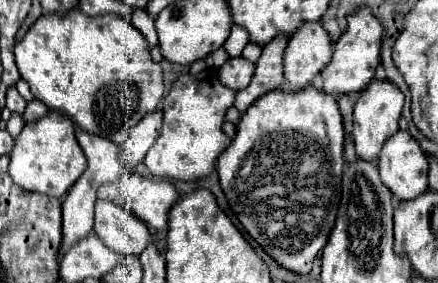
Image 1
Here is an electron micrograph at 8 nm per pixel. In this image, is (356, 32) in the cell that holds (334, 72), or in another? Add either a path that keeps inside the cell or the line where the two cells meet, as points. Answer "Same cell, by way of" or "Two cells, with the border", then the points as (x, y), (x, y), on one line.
Same cell, by way of (343, 51)

